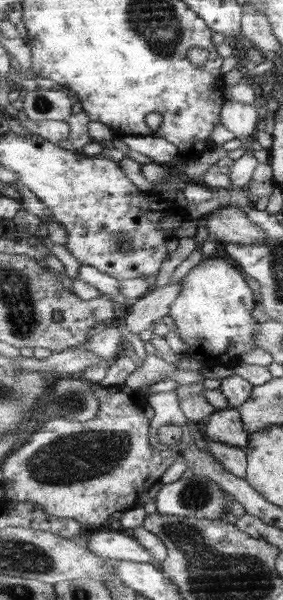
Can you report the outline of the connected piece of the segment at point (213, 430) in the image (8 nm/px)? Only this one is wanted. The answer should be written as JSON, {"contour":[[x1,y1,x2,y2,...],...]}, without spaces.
{"contour":[[235,407,213,413,205,427,205,435,206,439,243,448,248,446,250,440,240,410]]}

